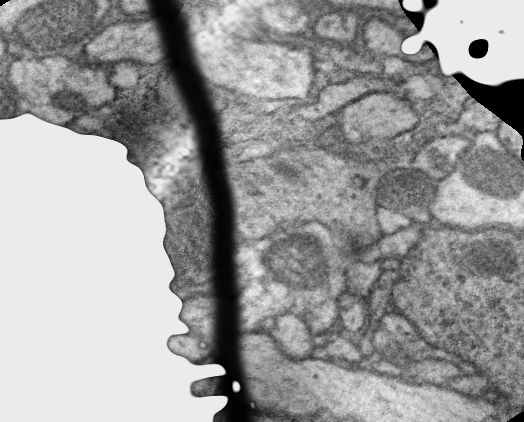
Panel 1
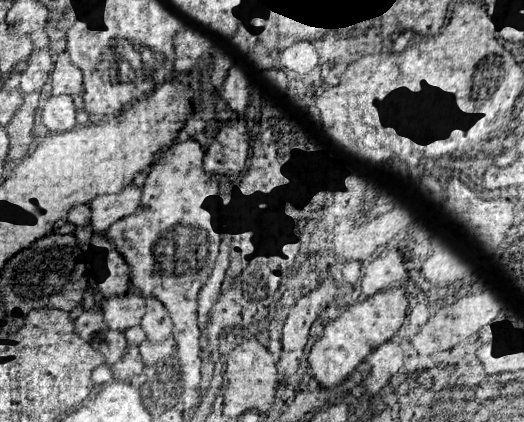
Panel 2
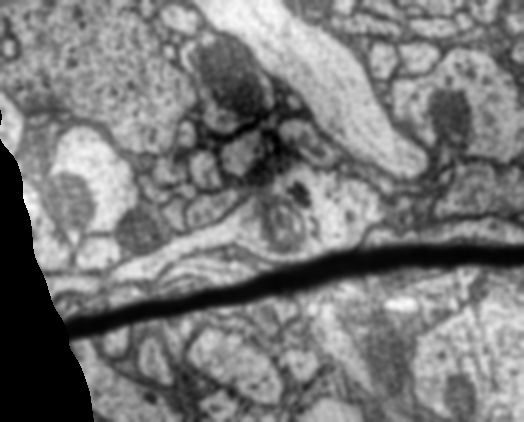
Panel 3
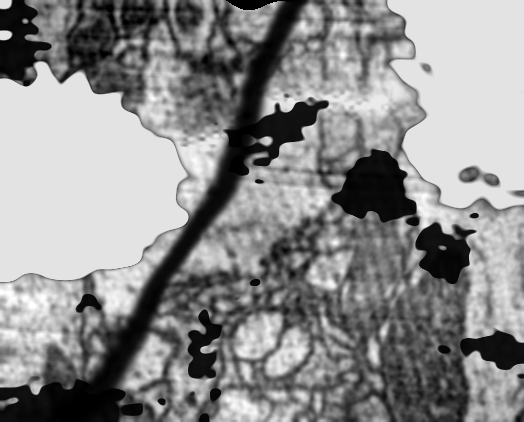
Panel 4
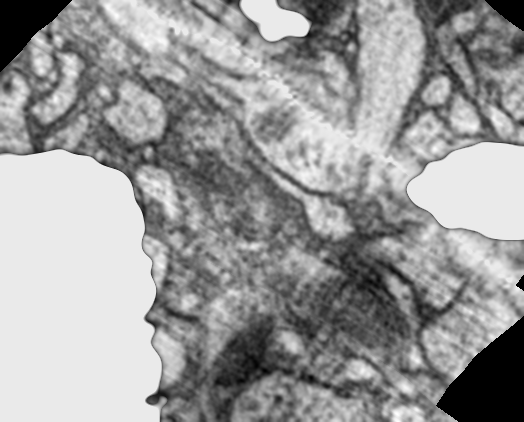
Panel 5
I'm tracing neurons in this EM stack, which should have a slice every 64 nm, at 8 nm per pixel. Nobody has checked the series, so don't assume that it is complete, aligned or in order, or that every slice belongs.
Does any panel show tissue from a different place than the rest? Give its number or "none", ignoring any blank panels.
4

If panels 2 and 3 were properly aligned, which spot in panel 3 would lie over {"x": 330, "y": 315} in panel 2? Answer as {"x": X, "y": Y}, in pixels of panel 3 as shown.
{"x": 250, "y": 330}

